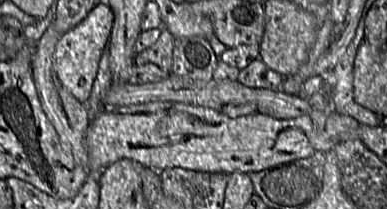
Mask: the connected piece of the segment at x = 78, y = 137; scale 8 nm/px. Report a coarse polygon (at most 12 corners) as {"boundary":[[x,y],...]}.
{"boundary":[[62,34],[35,44],[33,78],[42,108],[78,165],[87,167],[86,107],[53,68]]}

